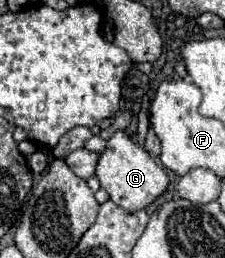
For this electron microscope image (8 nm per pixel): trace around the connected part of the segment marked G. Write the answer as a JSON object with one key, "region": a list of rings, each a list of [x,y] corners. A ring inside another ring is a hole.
{"region":[[[116,131],[108,139],[108,145],[102,151],[98,167],[96,167],[96,177],[100,179],[102,189],[108,191],[110,199],[130,213],[146,209],[168,187],[166,169],[162,165],[158,165],[152,159],[152,155],[146,149],[142,149],[138,143],[134,143],[124,131]]]}

